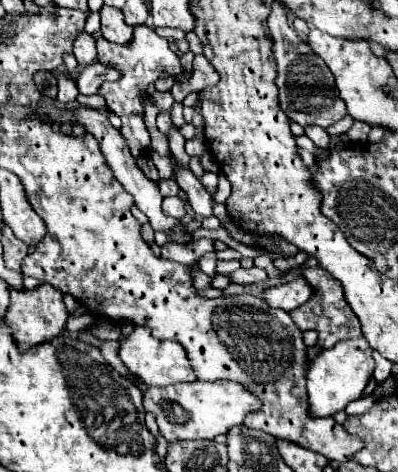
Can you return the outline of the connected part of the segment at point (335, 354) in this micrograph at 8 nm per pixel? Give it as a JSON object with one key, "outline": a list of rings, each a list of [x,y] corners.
{"outline":[[[364,337],[358,339],[342,339],[332,349],[322,349],[308,363],[308,401],[312,417],[330,417],[332,413],[344,411],[350,401],[360,399],[366,383],[370,381],[374,371],[372,349]]]}

